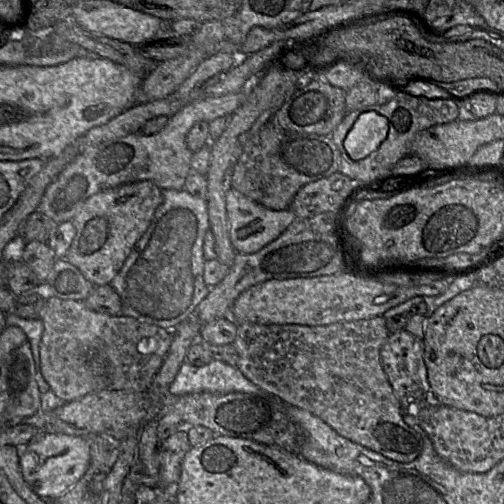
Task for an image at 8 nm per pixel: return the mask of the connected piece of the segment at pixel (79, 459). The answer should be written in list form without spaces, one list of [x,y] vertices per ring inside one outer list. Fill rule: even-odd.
[[[43,433],[19,449],[26,483],[39,497],[52,501],[70,490],[83,477],[90,463],[90,445],[85,437]]]

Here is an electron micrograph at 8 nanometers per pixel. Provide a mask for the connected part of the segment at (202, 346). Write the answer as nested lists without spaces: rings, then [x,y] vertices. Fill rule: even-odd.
[[[198,339],[187,350],[185,357],[185,362],[196,367],[205,366],[212,360],[219,360],[238,368],[239,355],[233,344],[214,345]]]

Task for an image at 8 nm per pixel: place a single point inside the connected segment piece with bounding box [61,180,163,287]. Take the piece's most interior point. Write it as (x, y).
(108, 225)

